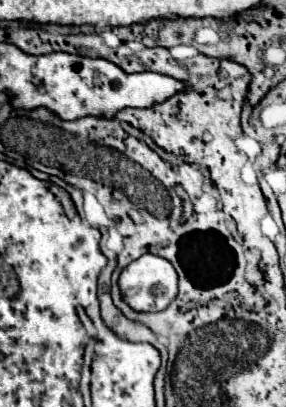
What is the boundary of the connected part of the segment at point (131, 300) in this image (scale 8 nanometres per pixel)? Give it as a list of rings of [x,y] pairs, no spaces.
[[[146,253],[132,261],[124,271],[120,273],[120,291],[122,299],[136,311],[162,311],[170,305],[170,301],[178,293],[178,273],[172,267],[172,263],[164,257]]]

